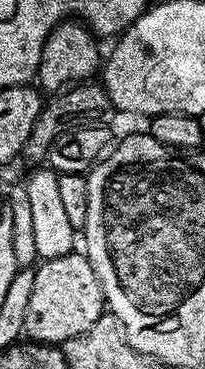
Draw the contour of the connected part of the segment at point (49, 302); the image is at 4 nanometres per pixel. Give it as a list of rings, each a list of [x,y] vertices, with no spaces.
[[[73,250],[62,258],[45,260],[35,269],[24,336],[32,342],[63,345],[64,341],[74,338],[74,334],[90,330],[105,312],[104,291],[98,282],[98,274],[94,274],[94,266],[90,266],[87,255]]]

